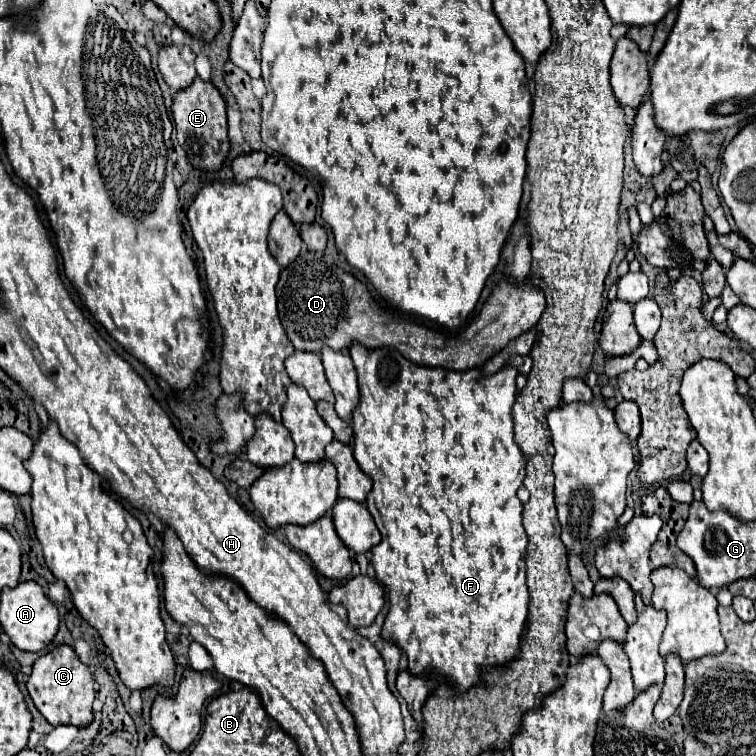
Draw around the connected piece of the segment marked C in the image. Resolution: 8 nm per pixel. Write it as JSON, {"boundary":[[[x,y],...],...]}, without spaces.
{"boundary":[[[59,644],[35,660],[33,672],[27,680],[27,690],[37,710],[53,726],[59,726],[59,724],[87,726],[93,720],[91,706],[95,700],[95,680],[89,668],[79,660],[75,650],[67,644]]]}

